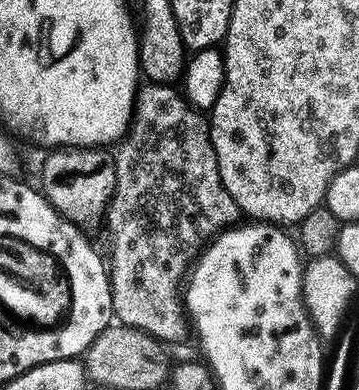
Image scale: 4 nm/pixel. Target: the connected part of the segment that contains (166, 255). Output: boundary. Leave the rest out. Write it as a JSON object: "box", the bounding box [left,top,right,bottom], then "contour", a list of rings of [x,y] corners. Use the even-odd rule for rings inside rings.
{"box":[105,82,241,346],"contour":[[[150,82],[140,83],[139,91],[135,94],[135,115],[128,128],[126,136],[118,141],[114,149],[115,157],[115,192],[107,204],[105,221],[107,220],[107,236],[111,239],[111,260],[109,256],[109,275],[111,277],[111,311],[114,319],[120,324],[127,324],[142,332],[147,332],[164,345],[170,346],[178,340],[188,339],[189,321],[181,295],[181,289],[185,284],[185,277],[189,269],[195,263],[200,252],[223,231],[238,225],[241,220],[241,213],[237,202],[229,198],[229,190],[225,190],[225,182],[221,182],[221,170],[217,166],[217,154],[213,150],[211,141],[211,125],[208,117],[200,109],[191,107],[181,95],[178,87],[169,84],[153,84]]]}

